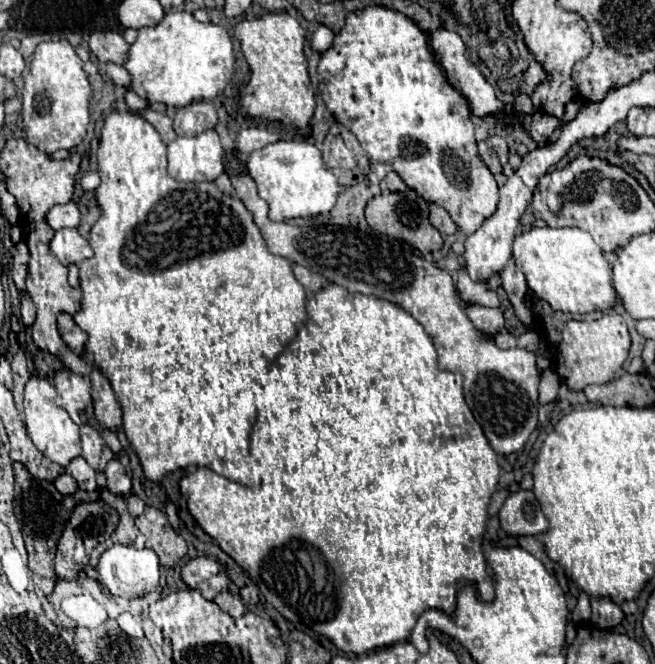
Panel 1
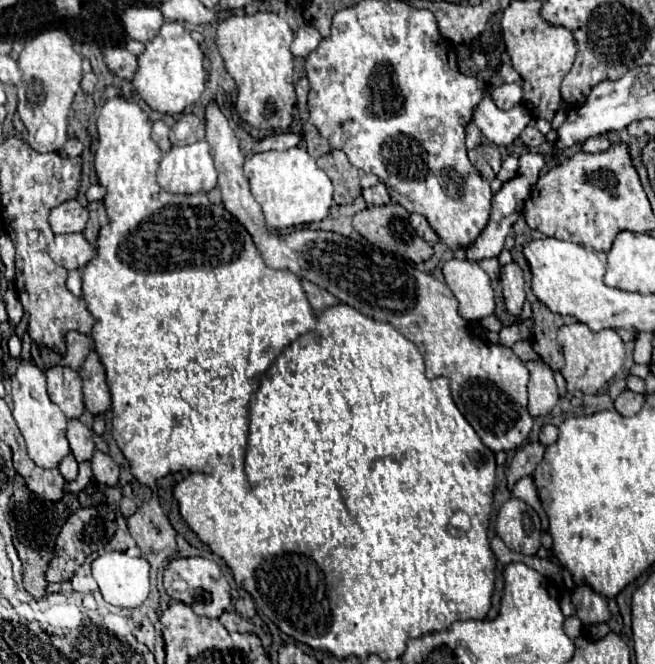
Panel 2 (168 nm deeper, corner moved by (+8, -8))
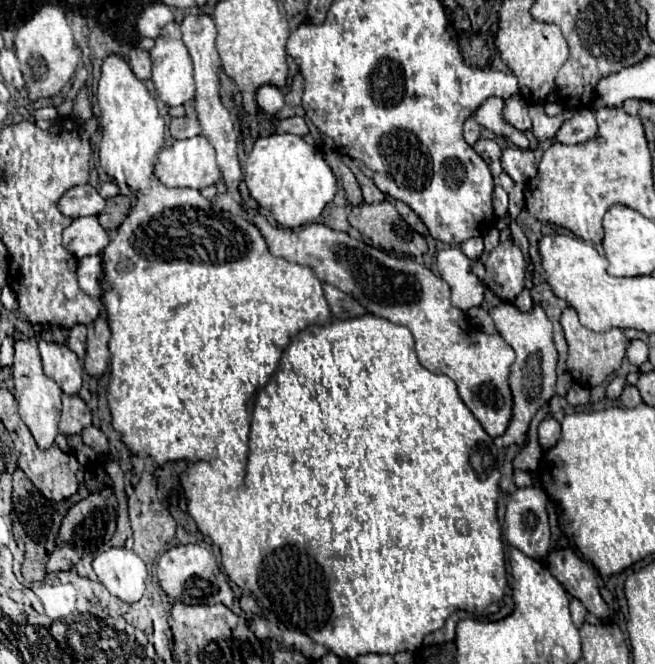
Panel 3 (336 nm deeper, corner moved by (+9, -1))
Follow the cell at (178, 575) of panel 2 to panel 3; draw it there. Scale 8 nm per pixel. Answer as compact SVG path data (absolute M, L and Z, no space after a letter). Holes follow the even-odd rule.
M179 544L169 548L157 562L157 578L165 594L183 604L225 604L229 608L235 600L227 576L219 570L213 552L199 544Z

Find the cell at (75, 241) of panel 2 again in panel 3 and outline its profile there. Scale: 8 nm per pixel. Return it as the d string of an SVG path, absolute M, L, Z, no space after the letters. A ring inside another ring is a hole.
M99 216L77 218L69 228L63 230L63 246L77 258L101 254L107 244L109 234L101 226Z

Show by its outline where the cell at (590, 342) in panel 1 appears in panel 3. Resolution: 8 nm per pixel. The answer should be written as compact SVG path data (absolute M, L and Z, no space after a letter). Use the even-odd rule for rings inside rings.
M567 306L563 310L561 326L565 330L565 338L567 338L567 344L569 344L567 370L569 370L569 374L573 376L575 382L579 382L585 388L593 388L593 386L601 384L611 372L619 370L621 360L625 356L625 346L627 346L627 338L623 334L623 330L613 328L613 330L607 330L607 332L599 332L597 334L597 332L593 332L589 328L581 326L581 322L577 318L577 312L571 306Z

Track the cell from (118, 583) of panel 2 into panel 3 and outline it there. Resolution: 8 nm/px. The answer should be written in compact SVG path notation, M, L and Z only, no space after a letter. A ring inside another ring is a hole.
M109 548L93 560L93 570L103 586L123 602L137 602L145 592L147 566L131 550Z

